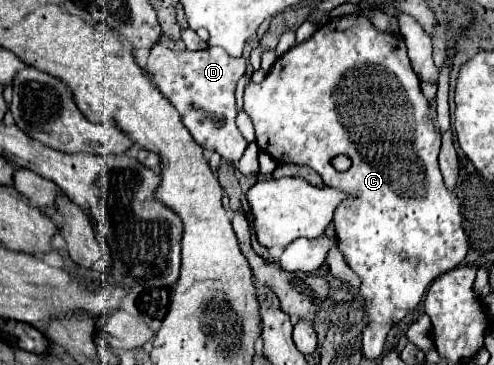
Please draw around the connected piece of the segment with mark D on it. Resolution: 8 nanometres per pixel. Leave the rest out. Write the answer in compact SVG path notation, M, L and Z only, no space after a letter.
M156 45L150 53L148 67L156 75L162 95L178 109L182 123L200 147L212 147L226 161L234 163L242 157L248 141L236 127L236 83L246 73L244 57L230 57L222 47L208 47L204 51L172 51Z

